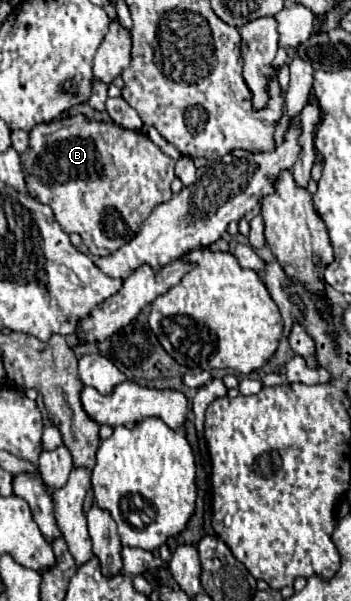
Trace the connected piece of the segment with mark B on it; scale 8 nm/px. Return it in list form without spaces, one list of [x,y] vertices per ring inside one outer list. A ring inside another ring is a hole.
[[[84,114],[64,118],[64,124],[62,120],[56,124],[60,124],[60,128],[34,128],[30,132],[28,150],[20,154],[28,194],[54,210],[54,218],[64,232],[80,234],[92,256],[110,256],[138,234],[144,220],[158,204],[172,198],[170,182],[176,178],[176,160],[166,156],[146,134],[122,128],[118,124],[90,120]]]

